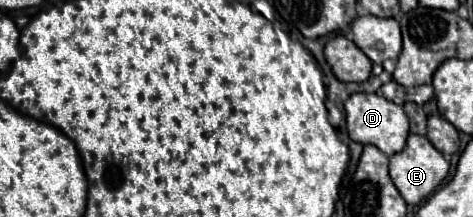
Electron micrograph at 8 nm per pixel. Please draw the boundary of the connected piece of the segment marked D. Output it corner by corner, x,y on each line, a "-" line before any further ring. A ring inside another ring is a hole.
355,93
345,101
345,119
349,137
363,145
379,147
387,157
401,153
405,149
405,141
409,137
409,119
403,107
389,103
377,93

